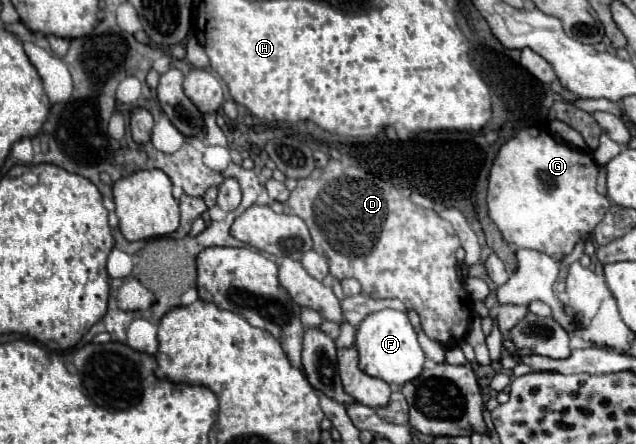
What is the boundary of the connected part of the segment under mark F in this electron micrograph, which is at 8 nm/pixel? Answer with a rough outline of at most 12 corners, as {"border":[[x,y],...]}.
{"border":[[405,312],[359,324],[359,368],[403,386],[425,354]]}

